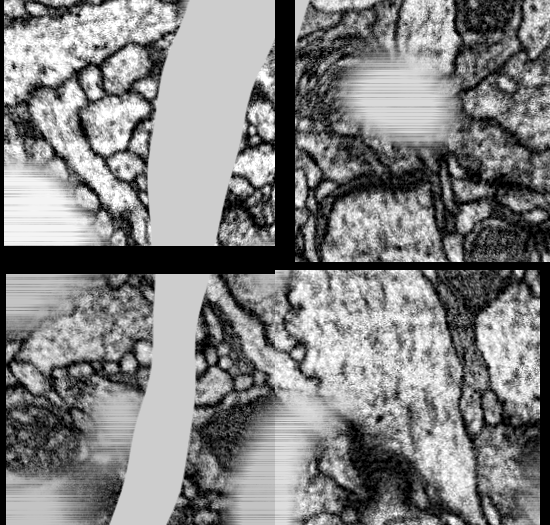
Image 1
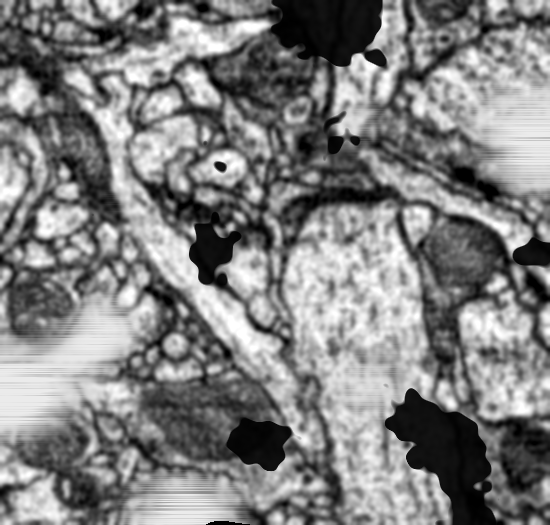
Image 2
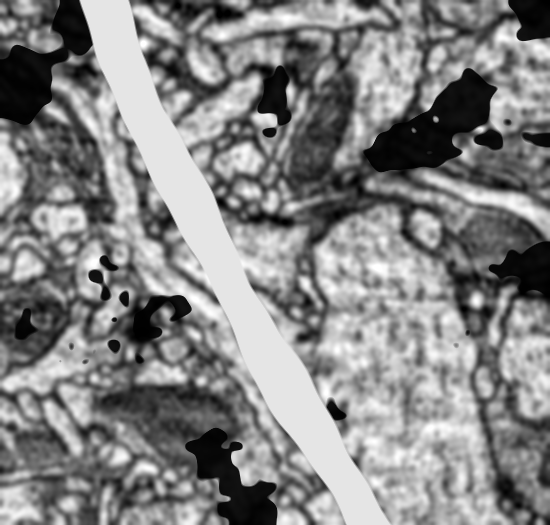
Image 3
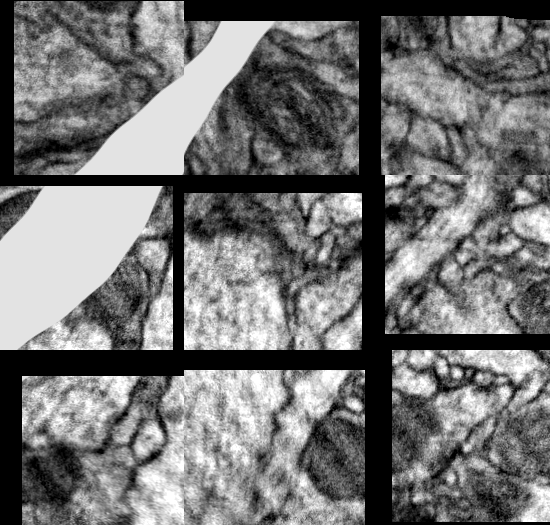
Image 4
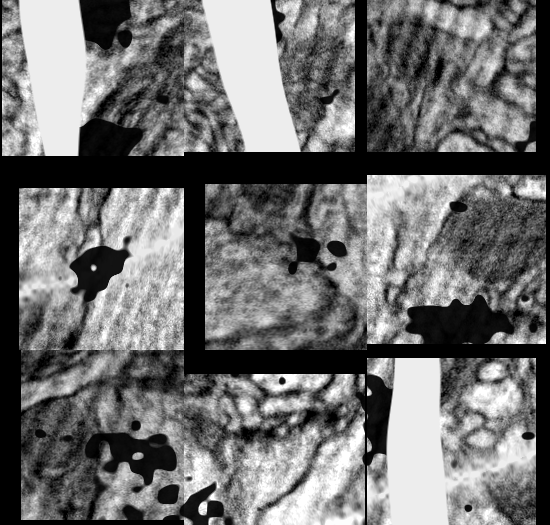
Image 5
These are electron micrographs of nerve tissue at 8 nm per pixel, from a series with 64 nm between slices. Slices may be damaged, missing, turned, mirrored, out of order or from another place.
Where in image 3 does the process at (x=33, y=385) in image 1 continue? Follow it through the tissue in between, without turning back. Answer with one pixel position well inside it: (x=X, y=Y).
(x=71, y=440)

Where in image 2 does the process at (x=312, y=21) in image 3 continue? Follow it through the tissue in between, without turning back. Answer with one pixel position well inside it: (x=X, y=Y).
(x=187, y=39)

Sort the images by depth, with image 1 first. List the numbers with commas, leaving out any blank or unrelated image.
1, 4, 2, 5, 3

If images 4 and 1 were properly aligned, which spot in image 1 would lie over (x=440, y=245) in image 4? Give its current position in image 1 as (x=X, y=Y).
(x=126, y=218)

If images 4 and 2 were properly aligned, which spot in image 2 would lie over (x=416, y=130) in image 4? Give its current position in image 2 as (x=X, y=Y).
(x=175, y=93)

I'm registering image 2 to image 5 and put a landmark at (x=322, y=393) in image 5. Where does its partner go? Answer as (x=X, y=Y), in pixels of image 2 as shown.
(x=194, y=188)

